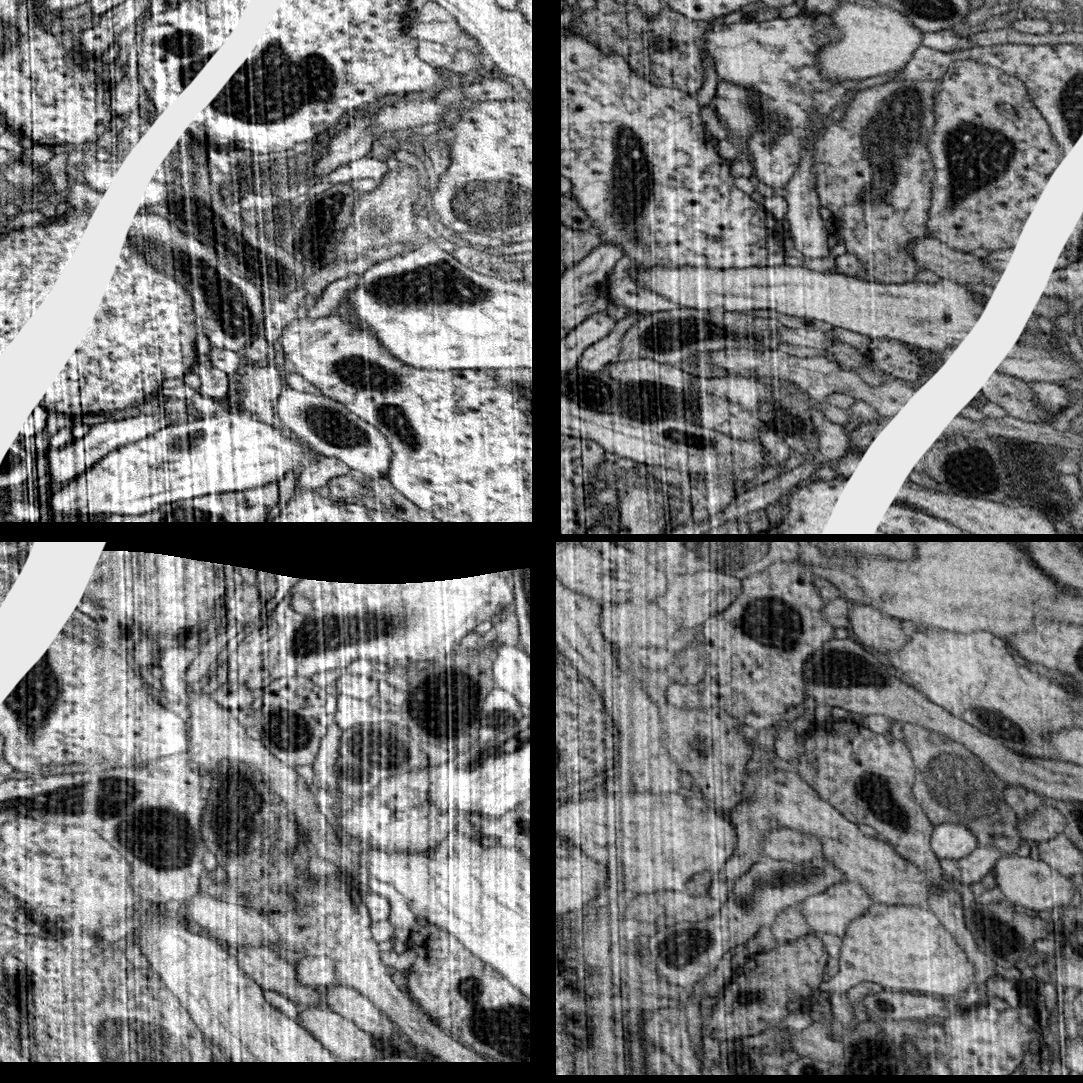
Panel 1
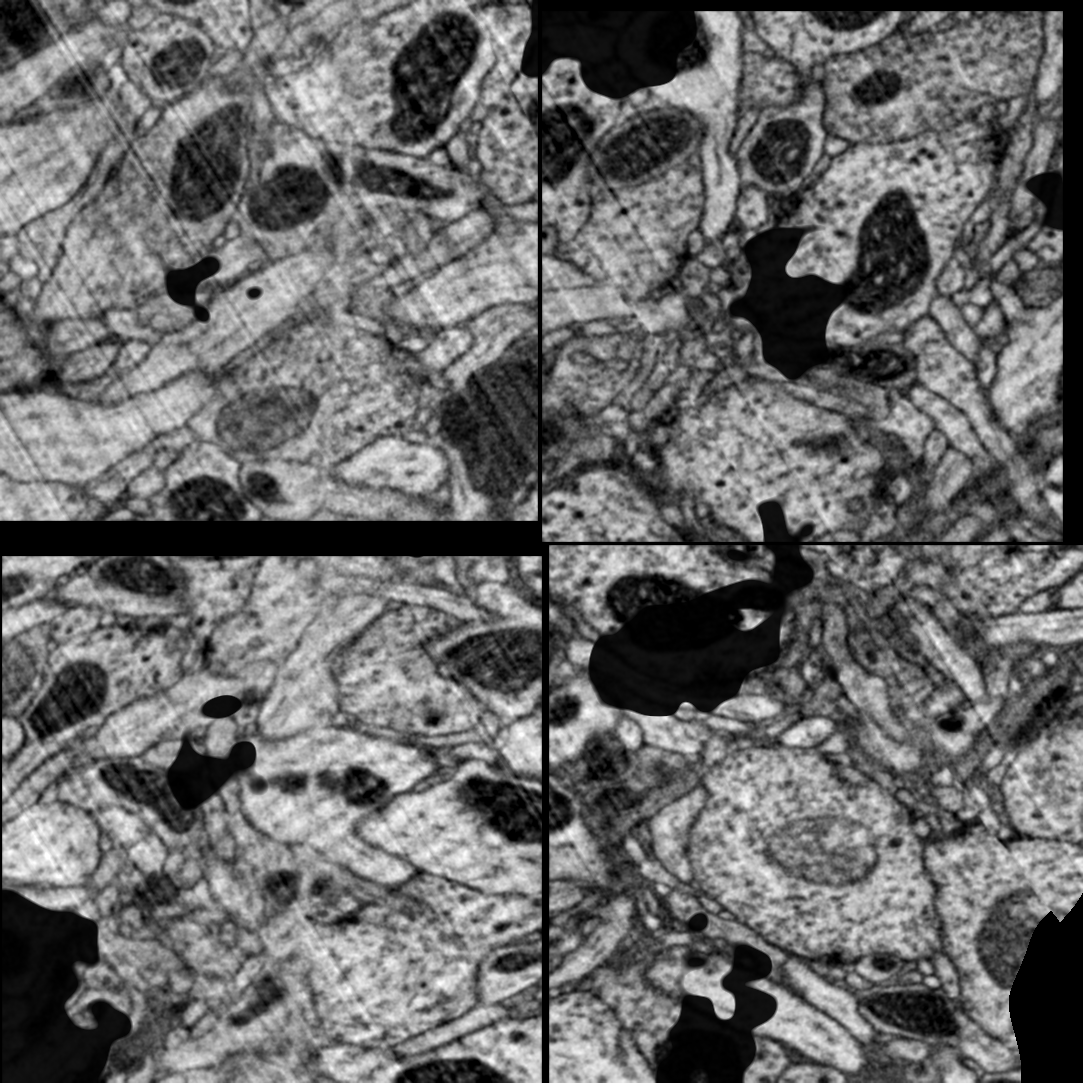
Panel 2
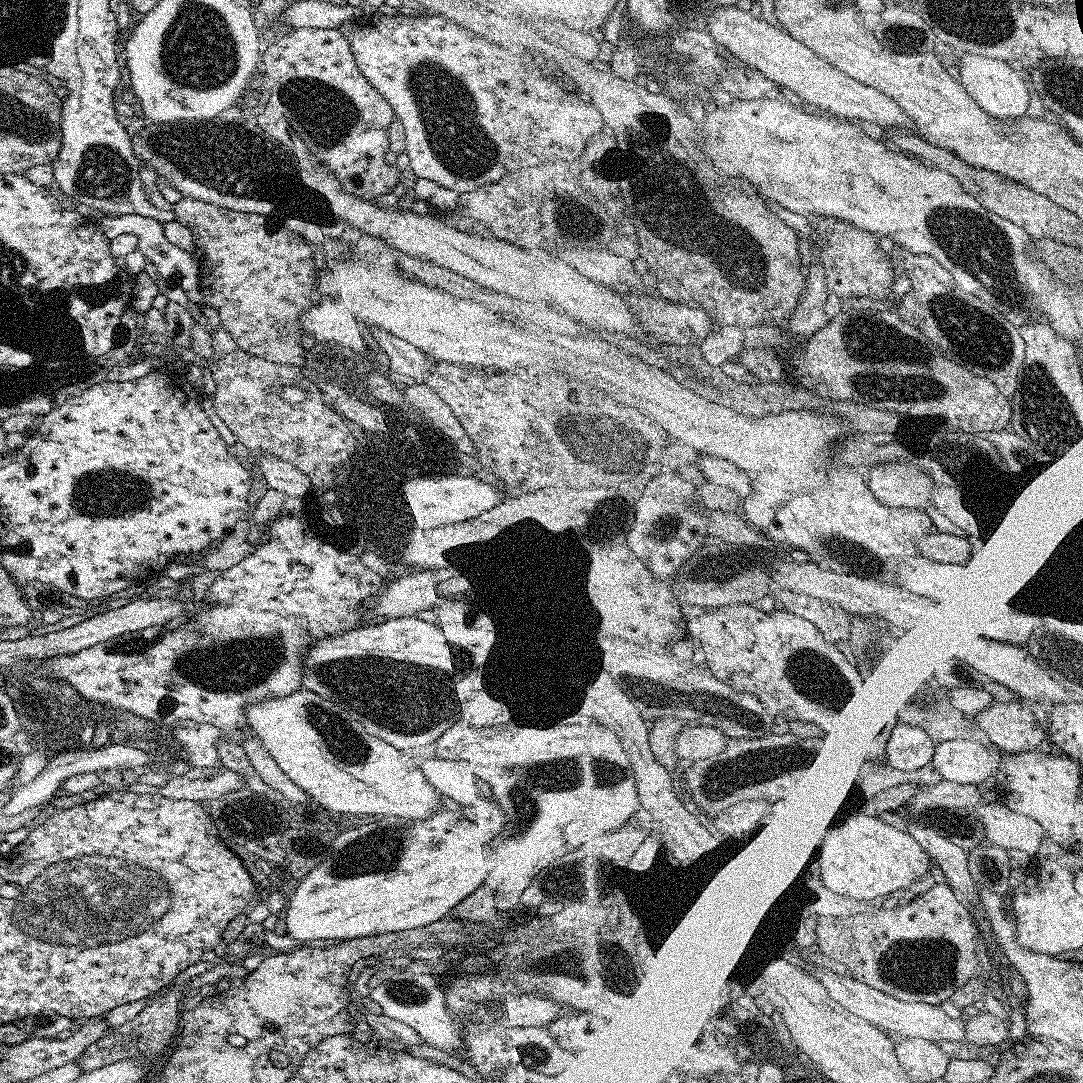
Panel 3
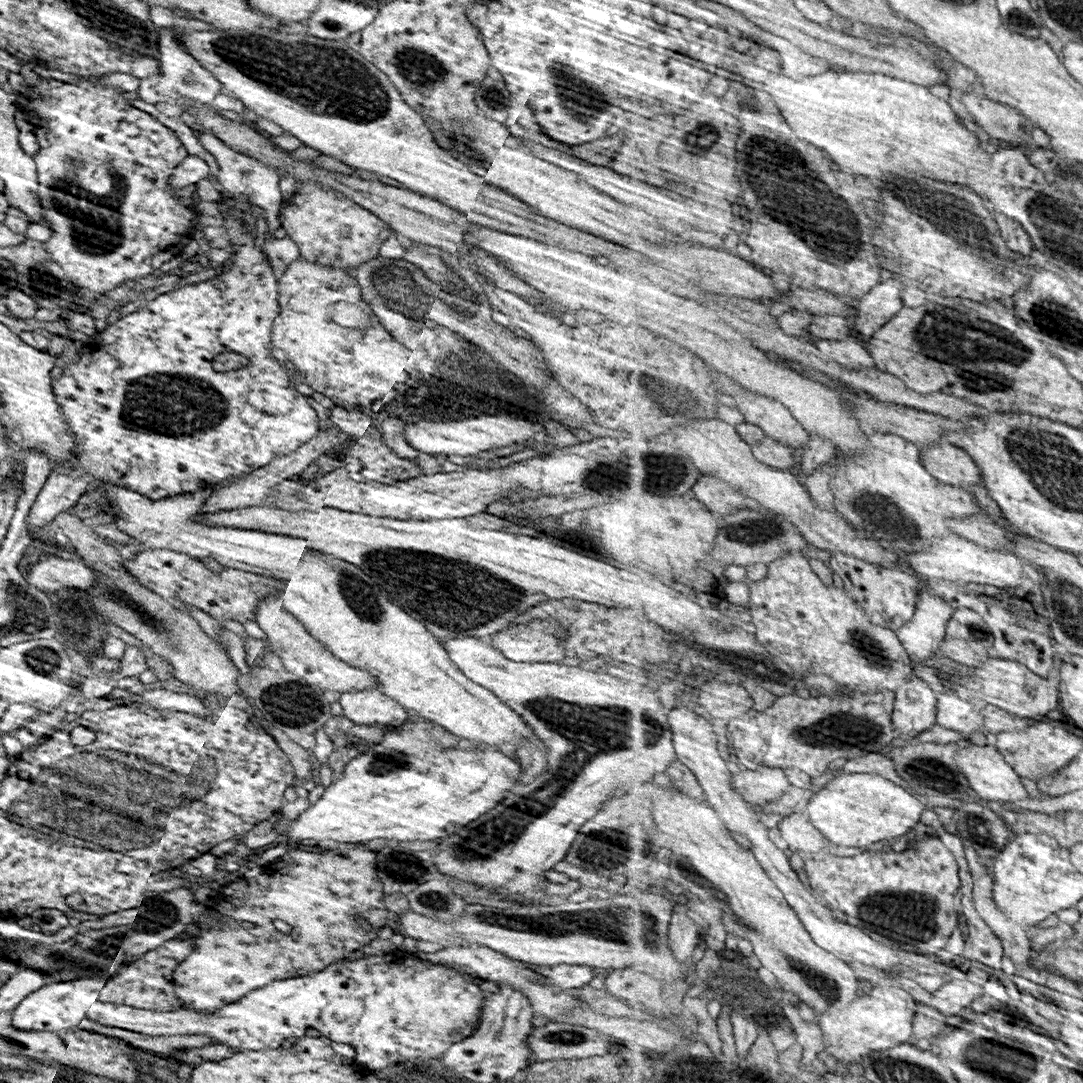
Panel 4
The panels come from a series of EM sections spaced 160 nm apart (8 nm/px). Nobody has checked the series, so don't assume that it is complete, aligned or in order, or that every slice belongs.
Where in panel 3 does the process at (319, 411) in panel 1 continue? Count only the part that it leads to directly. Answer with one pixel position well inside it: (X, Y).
(416, 1000)

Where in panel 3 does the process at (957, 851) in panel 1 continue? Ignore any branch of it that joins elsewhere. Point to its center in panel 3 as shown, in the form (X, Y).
(912, 749)

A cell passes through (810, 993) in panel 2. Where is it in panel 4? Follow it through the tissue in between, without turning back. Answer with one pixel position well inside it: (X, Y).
(25, 982)

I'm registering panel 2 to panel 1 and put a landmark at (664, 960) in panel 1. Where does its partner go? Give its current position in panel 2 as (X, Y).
(249, 890)

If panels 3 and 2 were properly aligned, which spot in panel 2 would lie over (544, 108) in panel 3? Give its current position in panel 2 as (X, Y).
(328, 85)

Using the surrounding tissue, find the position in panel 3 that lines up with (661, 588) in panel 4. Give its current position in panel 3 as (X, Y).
(604, 639)

